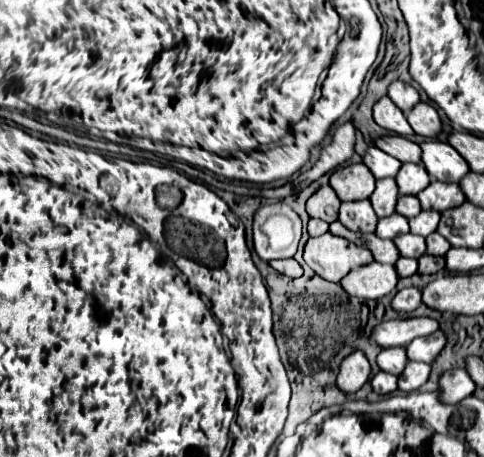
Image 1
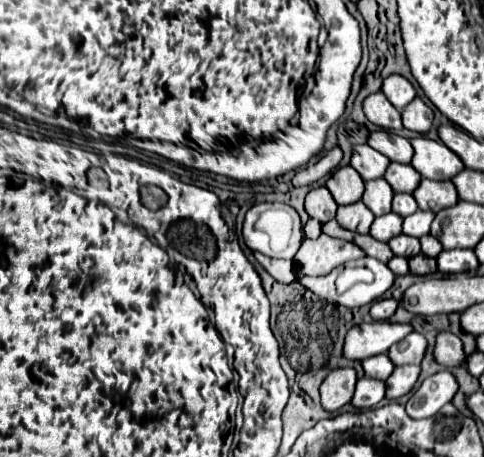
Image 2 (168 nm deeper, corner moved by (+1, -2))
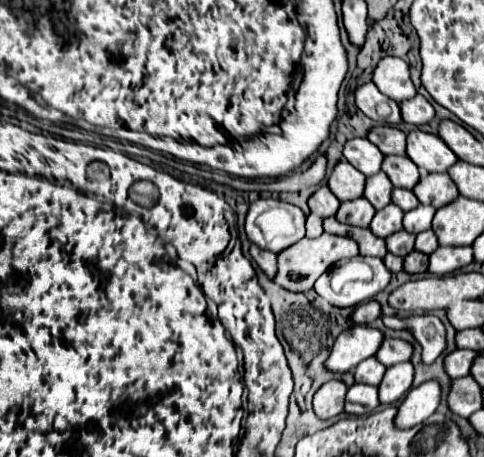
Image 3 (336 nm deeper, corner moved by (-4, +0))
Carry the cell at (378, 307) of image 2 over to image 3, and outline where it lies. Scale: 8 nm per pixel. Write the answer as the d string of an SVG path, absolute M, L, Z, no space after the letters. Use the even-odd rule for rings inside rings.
M368 301L368 303L362 303L358 305L352 313L350 313L350 321L352 323L362 323L362 325L368 325L372 323L374 319L380 317L380 305L376 301Z

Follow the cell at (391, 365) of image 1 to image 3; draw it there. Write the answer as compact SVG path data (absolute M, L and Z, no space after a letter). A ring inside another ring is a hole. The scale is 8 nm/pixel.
M370 357L370 359L362 361L362 363L356 367L356 371L354 371L354 379L356 379L356 383L380 385L384 373L386 373L386 367L384 367L376 357Z

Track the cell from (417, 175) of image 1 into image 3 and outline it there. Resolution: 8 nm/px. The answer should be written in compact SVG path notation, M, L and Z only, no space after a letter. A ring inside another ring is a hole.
M386 155L382 163L382 171L388 175L394 187L406 187L412 189L418 179L418 167L408 159L408 157L398 157L398 155Z

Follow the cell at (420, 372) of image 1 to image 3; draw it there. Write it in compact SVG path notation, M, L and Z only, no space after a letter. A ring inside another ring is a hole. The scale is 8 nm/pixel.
M410 361L388 367L382 383L378 385L380 403L388 405L388 403L398 401L412 387L412 379L414 379L414 367Z

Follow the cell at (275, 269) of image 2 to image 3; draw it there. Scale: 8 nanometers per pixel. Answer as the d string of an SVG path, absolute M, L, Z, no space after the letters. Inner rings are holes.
M250 245L250 255L252 259L256 261L256 265L268 275L268 277L274 277L274 269L276 269L276 255L272 251L266 251L266 249L260 249L258 245Z

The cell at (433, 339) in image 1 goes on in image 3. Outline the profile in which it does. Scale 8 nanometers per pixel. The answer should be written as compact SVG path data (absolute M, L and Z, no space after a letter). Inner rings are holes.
M384 339L374 357L378 361L382 361L382 365L392 367L396 363L410 361L410 355L412 355L412 345L410 343L406 343L402 339Z

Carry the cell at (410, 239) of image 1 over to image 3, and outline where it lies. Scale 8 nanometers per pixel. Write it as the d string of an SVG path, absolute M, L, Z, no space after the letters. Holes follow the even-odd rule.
M402 229L402 231L392 233L392 235L386 237L386 247L392 255L406 257L410 251L414 251L414 239L416 239L416 235Z

